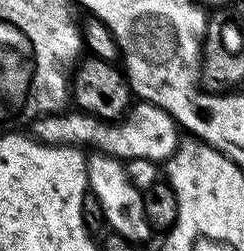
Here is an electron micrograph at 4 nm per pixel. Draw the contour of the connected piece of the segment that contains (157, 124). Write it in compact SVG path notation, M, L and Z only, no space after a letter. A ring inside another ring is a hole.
M149 102L134 103L123 119L114 122L104 121L80 110L69 111L35 118L31 124L32 135L44 144L72 148L96 146L94 149L102 155L114 156L125 162L131 159L148 159L158 164L168 161L181 142L177 121L165 109Z

